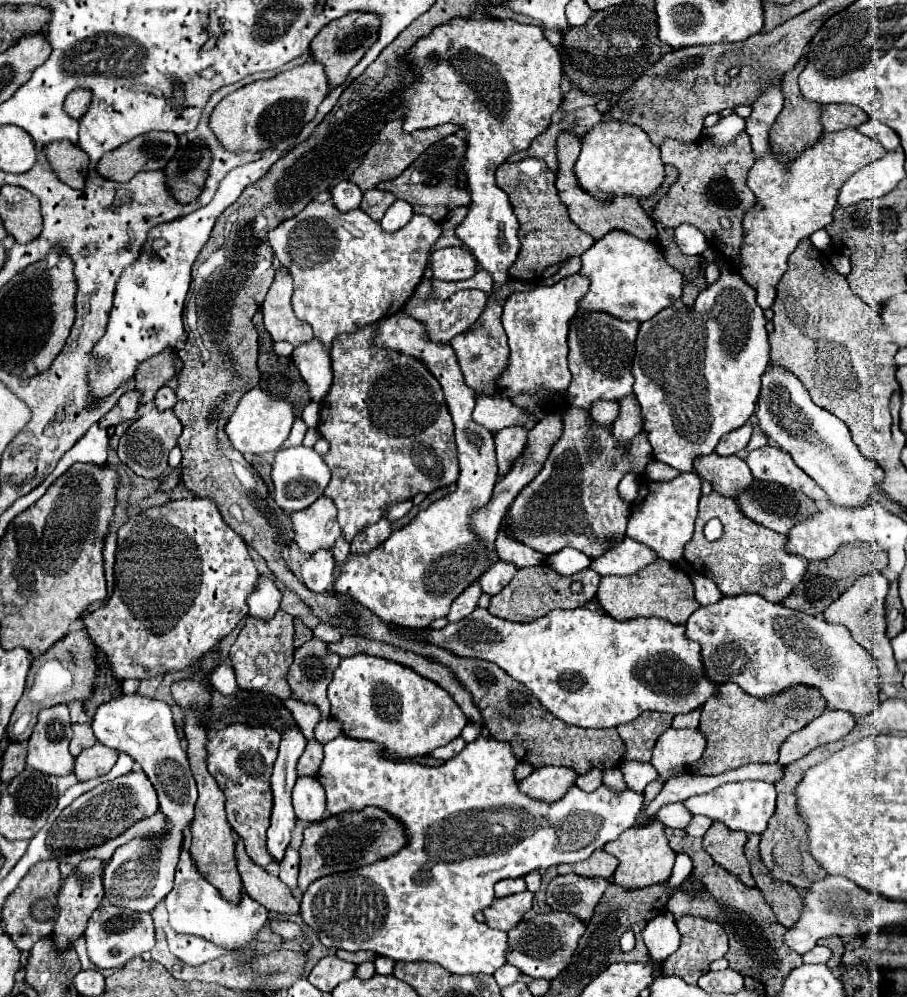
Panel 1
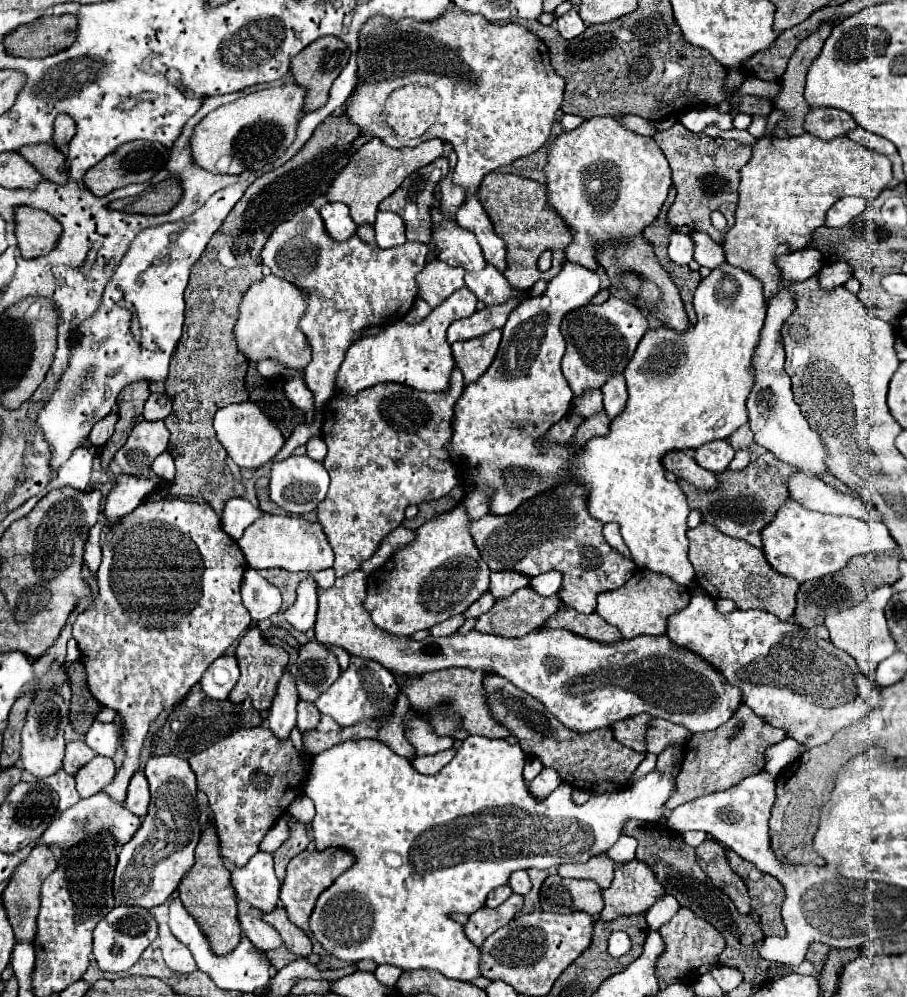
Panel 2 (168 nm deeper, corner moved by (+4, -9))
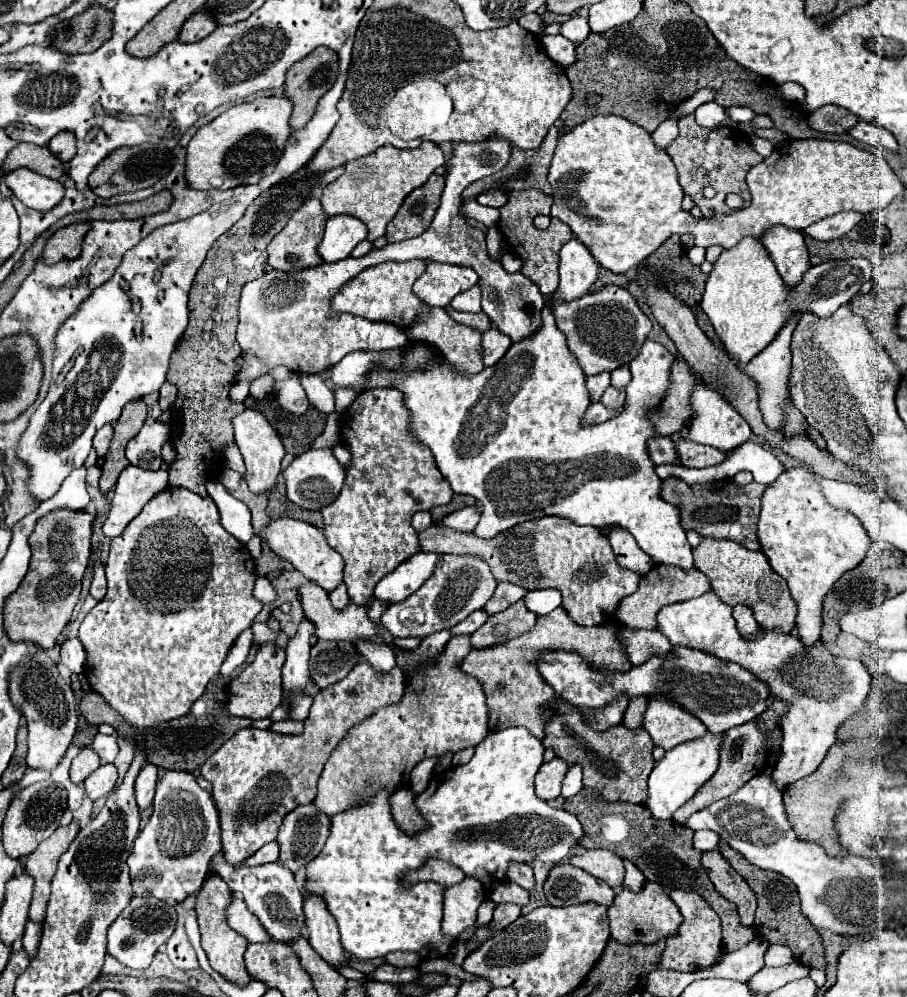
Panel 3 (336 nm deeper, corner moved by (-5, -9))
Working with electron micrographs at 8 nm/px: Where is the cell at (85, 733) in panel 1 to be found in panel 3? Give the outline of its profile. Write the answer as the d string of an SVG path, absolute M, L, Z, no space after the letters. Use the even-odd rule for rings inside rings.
M81 748L71 764L71 780L75 784L85 782L85 778L99 768L99 756L91 748Z

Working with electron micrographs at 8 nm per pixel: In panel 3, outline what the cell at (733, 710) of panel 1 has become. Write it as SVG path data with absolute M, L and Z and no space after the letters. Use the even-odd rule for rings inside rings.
M747 722L747 726L737 726L727 730L727 738L721 746L721 764L719 770L715 772L715 776L711 778L711 782L707 782L705 786L699 788L699 794L695 794L695 798L691 798L691 802L683 804L675 814L673 820L679 824L687 824L687 818L707 806L711 806L717 800L723 800L727 796L731 796L733 792L737 792L745 782L749 782L753 776L761 774L767 766L767 748L765 748L765 734L757 730L757 722Z

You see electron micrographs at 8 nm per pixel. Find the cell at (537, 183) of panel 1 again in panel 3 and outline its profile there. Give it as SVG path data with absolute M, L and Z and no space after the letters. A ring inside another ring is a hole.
M511 190L507 204L499 208L501 210L499 230L509 244L509 250L519 254L525 260L523 274L531 282L535 282L539 286L539 292L543 292L545 296L555 292L559 286L559 250L573 236L569 226L557 218L551 218L551 224L545 230L539 230L533 226L535 216L539 216L539 214L549 216L551 204L553 204L553 198L539 190Z

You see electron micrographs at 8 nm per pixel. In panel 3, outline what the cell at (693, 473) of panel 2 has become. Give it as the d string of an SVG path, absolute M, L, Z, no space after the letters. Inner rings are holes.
M649 438L647 450L653 464L679 464L679 458L675 458L675 444L671 438Z

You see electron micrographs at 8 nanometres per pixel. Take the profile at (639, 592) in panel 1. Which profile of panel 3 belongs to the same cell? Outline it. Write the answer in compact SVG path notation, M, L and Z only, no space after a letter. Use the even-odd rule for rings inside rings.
M653 566L651 572L641 578L637 592L627 596L623 600L623 604L619 604L615 616L621 620L621 624L625 624L629 628L655 630L655 614L665 604L673 604L673 602L679 602L679 600L689 600L689 598L701 596L701 594L709 592L711 588L713 588L711 580L703 572L699 572L697 568L681 570L679 566Z

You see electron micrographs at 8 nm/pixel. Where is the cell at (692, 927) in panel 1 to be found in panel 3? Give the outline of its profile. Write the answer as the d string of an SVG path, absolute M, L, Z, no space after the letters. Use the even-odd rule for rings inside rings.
M667 890L667 894L679 906L683 914L683 926L679 928L677 938L667 938L667 946L659 962L659 968L695 972L711 966L715 962L715 956L721 952L721 940L723 940L719 916L695 890Z

